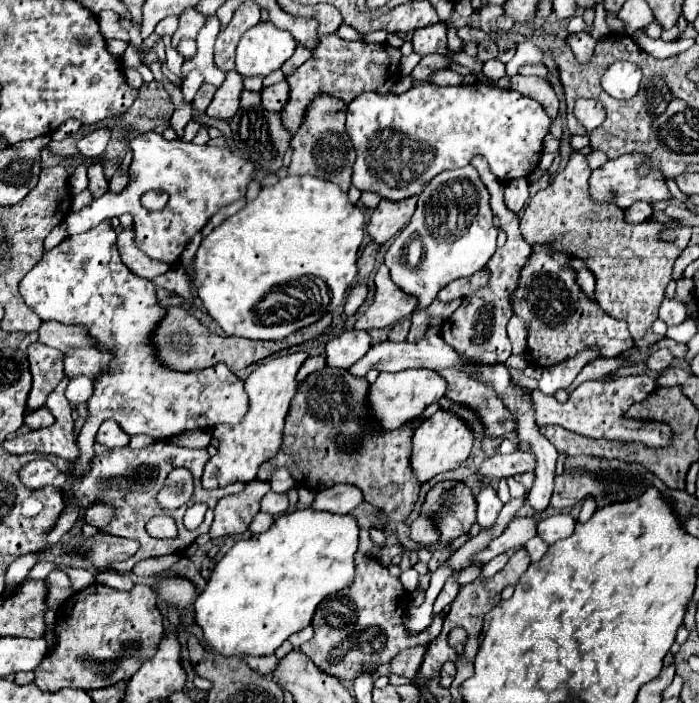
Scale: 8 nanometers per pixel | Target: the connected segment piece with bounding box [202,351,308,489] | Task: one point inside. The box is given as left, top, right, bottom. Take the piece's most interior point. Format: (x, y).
(242, 448)

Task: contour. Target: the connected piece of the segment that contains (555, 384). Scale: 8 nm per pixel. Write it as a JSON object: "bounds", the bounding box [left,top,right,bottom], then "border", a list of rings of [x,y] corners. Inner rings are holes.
{"bounds":[538,349,598,395],"border":[[[586,349],[586,351],[580,351],[576,357],[570,357],[562,363],[556,363],[556,365],[544,369],[542,379],[538,381],[538,389],[544,395],[556,395],[556,391],[568,389],[574,383],[580,369],[596,357],[598,357],[596,349]]]}

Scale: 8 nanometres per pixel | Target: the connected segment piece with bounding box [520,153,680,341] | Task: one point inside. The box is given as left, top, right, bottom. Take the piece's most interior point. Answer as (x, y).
(632, 263)

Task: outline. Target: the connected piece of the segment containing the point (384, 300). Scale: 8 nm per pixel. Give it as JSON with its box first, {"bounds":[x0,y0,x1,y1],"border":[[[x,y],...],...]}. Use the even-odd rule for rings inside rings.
{"bounds":[354,265,416,329],"border":[[[380,265],[376,277],[376,295],[370,309],[354,323],[356,329],[374,329],[374,327],[392,327],[406,315],[412,315],[416,309],[416,297],[406,297],[406,293],[390,279],[388,267]]]}

